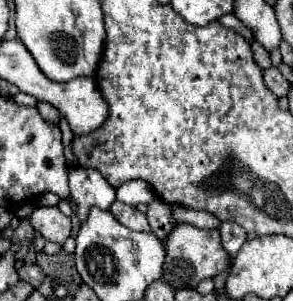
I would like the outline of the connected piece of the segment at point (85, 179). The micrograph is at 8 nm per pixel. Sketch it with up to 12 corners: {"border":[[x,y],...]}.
{"border":[[98,170],[68,172],[70,198],[84,220],[90,206],[110,210],[116,190]]}

